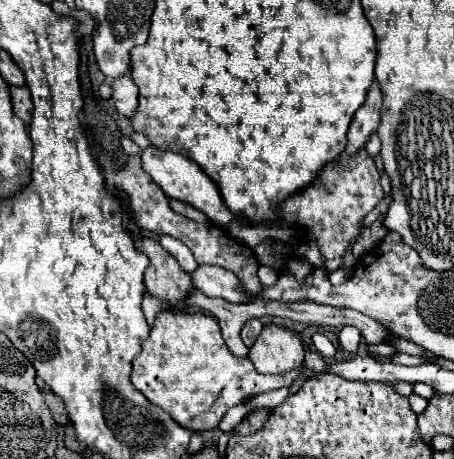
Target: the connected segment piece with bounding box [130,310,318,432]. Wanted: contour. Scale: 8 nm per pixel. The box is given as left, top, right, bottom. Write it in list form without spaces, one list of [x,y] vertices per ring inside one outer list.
[[[162,310],[156,316],[150,336],[142,342],[140,356],[132,364],[130,382],[152,404],[168,412],[182,428],[206,432],[218,426],[226,410],[244,402],[248,396],[290,388],[298,378],[308,380],[314,376],[318,374],[304,364],[284,374],[258,374],[248,358],[240,360],[232,356],[214,318],[202,312],[186,314]]]

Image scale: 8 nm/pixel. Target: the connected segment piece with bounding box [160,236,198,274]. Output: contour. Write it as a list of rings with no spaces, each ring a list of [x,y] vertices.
[[[160,236],[160,244],[164,246],[164,250],[168,250],[178,260],[178,264],[180,264],[180,268],[184,272],[192,274],[198,268],[198,262],[194,260],[194,256],[192,256],[192,252],[188,250],[186,244],[182,244],[182,242],[178,242],[178,240],[170,238],[170,236]]]

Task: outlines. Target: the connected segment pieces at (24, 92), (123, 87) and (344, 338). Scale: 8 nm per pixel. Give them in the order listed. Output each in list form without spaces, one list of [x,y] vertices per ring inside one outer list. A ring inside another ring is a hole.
[[[10,86],[10,94],[12,94],[12,104],[14,104],[14,114],[16,114],[24,124],[30,124],[34,104],[32,104],[28,86]]]
[[[120,76],[110,82],[112,84],[112,102],[116,104],[118,112],[124,114],[126,118],[132,118],[138,110],[138,86],[132,84],[130,76]]]
[[[344,326],[344,328],[340,330],[338,338],[340,338],[340,344],[342,344],[344,350],[354,352],[354,350],[358,348],[358,342],[360,342],[362,334],[360,334],[360,330],[358,330],[356,326]]]

